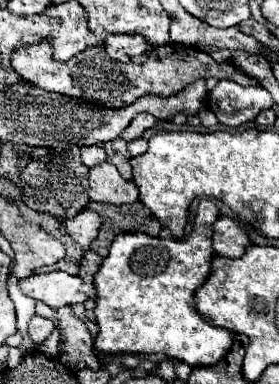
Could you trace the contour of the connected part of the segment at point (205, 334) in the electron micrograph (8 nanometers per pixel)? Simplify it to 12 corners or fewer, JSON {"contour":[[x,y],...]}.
{"contour":[[212,200],[182,240],[118,234],[94,274],[94,348],[214,366],[196,312]]}

